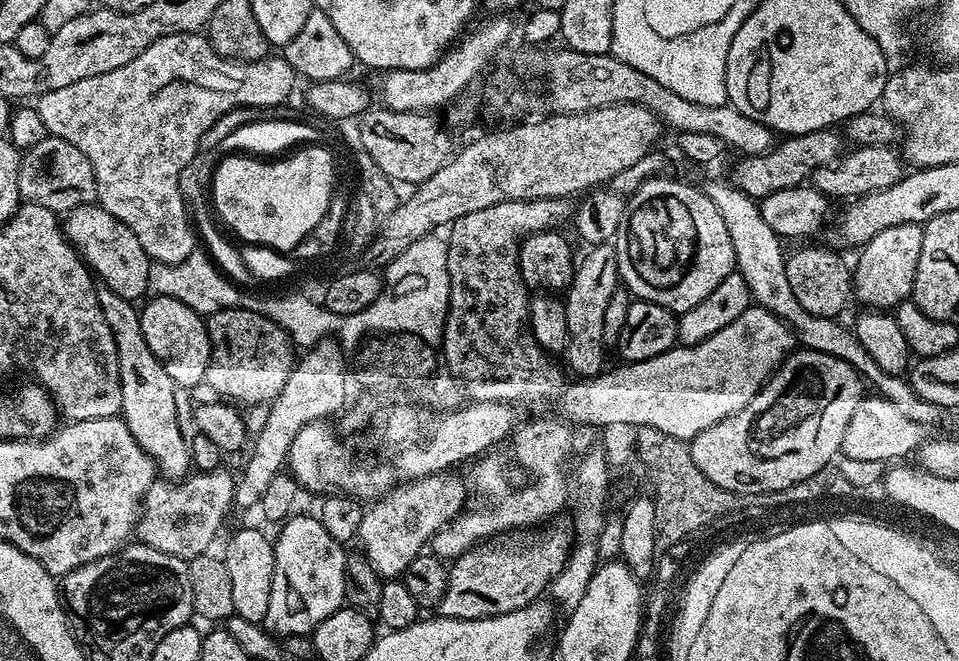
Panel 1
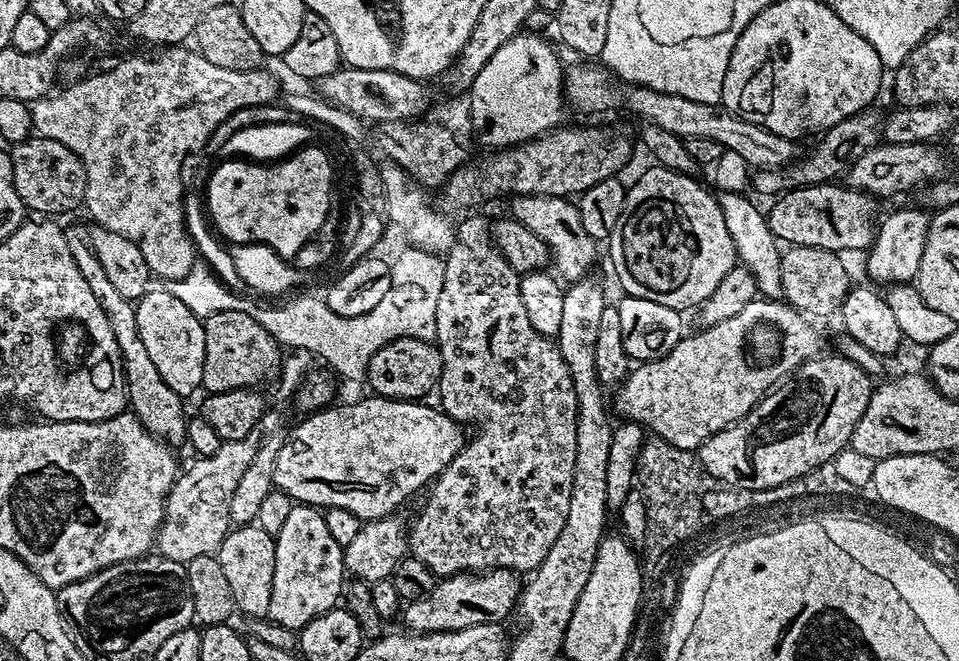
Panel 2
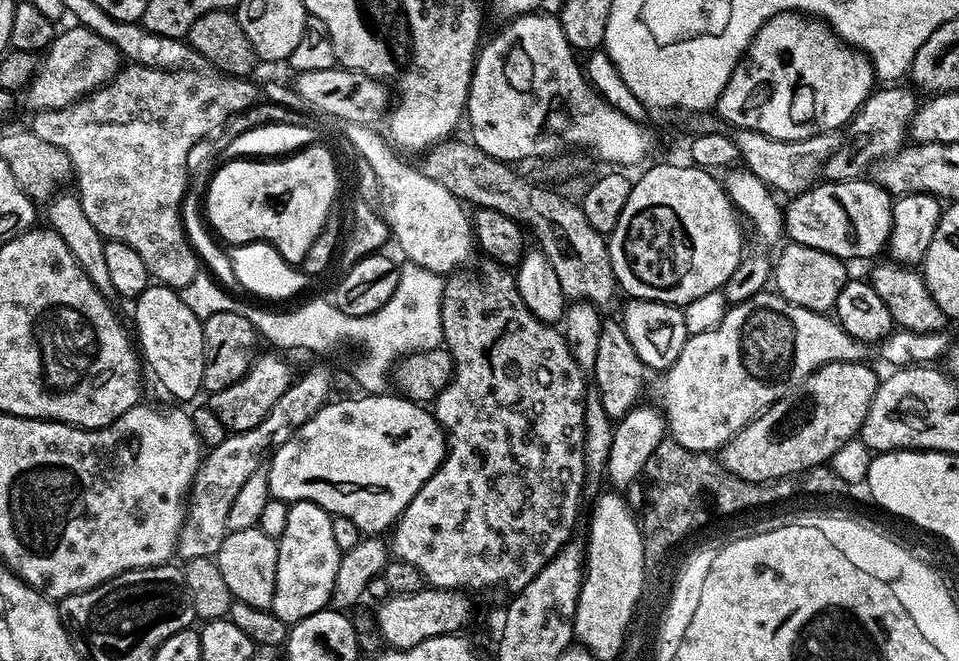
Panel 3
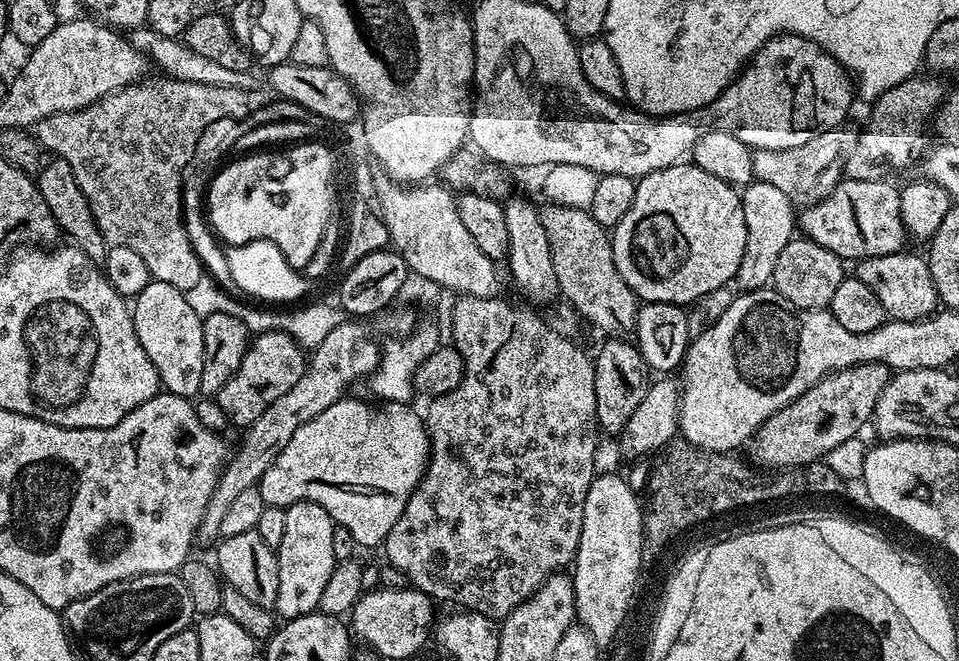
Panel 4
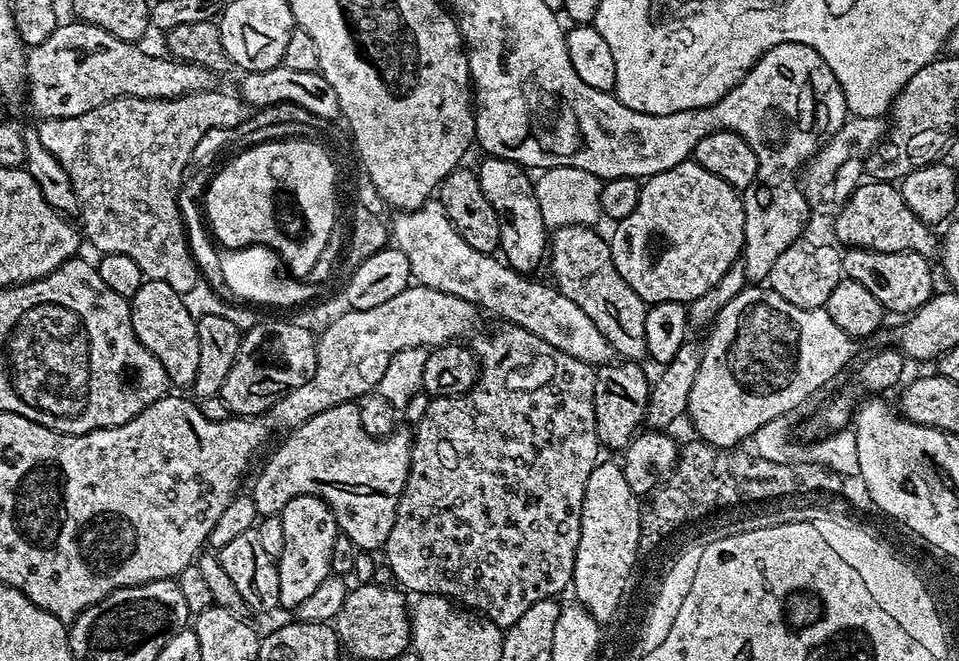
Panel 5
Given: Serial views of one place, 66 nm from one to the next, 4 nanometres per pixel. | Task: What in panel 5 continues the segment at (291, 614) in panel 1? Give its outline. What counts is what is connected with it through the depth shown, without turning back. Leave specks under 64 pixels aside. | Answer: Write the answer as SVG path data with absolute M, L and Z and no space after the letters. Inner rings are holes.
M299 496L290 502L279 514L286 546L278 557L279 607L295 610L332 572L330 554L338 535L336 519L331 508L316 496Z

